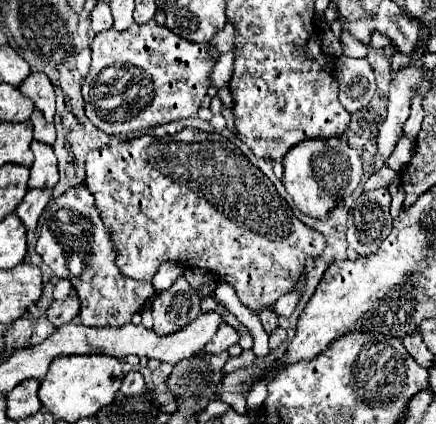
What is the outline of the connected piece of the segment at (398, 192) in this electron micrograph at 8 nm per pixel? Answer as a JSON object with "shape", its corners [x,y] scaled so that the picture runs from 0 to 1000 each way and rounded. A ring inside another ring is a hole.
{"shape":[[[911,417],[908,427],[894,434],[890,441],[890,450],[894,450],[894,460],[899,467],[894,505],[901,517],[906,517],[913,509],[913,502],[920,495],[929,467],[929,453],[922,443],[922,434],[915,432],[917,425],[915,417]]]}

